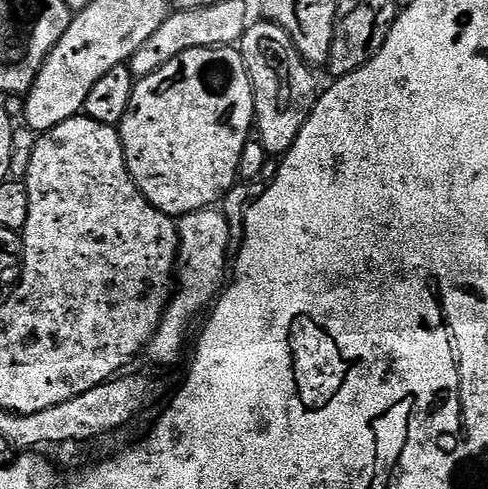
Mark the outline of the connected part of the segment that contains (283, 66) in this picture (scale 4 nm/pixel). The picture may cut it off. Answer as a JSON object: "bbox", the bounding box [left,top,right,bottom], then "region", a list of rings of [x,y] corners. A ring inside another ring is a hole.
{"bbox":[240,20,320,156],"region":[[[258,20],[255,26],[254,23],[247,25],[240,49],[254,93],[257,141],[266,149],[267,155],[284,156],[292,148],[296,136],[300,136],[300,128],[304,128],[318,103],[320,85],[314,79],[315,71],[300,56],[288,32],[275,22]]]}

